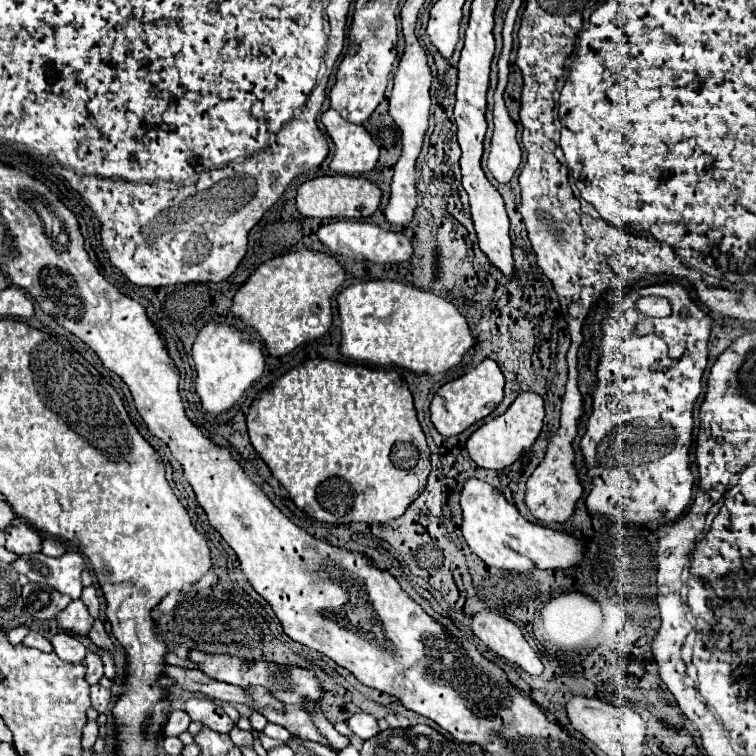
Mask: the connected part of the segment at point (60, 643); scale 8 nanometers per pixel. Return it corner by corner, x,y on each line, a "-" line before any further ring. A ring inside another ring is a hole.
59,632
51,638
51,644
55,648
55,654
61,658
61,660
67,660
67,662
83,662
85,660
85,654
87,654
87,648
83,646
83,642
67,632

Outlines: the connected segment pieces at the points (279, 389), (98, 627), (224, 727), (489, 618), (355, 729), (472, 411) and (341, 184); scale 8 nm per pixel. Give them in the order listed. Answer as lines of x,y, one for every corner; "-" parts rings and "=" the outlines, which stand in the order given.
315,358
309,362
299,364
297,368
289,370
281,378
275,380
273,386
265,388
257,400
253,400
249,412
247,412
247,428
249,428
249,438
257,454
265,460
265,464
271,468
273,476
281,482
281,486
291,494
293,502
297,508
307,512
311,518
321,520
321,522
331,522
331,524
349,524
349,522
389,522
399,518
407,506
419,498
419,494
425,490
427,476
431,472
431,460
429,460
429,446
425,442
425,434
417,422
417,412
413,408
413,396
409,392
407,382
401,378
399,372
387,370
387,368
373,368
365,364
343,364
337,360
327,360
327,358
=
97,618
95,620
95,624
91,626
91,630
89,630
89,640
95,644
95,646
99,646
99,648
103,648
103,650
113,650
115,646
113,646
113,642
111,642
111,638
109,638
109,634
105,632
105,626
103,626
103,622
=
197,696
187,700
185,712
191,716
191,720
199,720
203,722
203,726
209,726
211,730
217,730
217,732
231,732
231,728
235,726
231,718
223,712
221,704
213,702
207,696
=
477,612
473,616
473,634
479,636
501,658
521,666
525,672
533,676
543,672
541,660
523,638
519,626
511,620
495,612
=
359,712
359,714
353,714
349,720
347,720
347,726
351,728
353,734
357,734
361,740
369,740
373,736
377,736
381,730
377,726
377,720
371,716
371,714
365,714
365,712
=
483,360
477,368
467,372
465,376
447,382
441,386
431,402
431,422
443,438
457,436
473,426
477,420
489,416
503,400
503,372
499,370
495,360
=
319,176
307,180
297,190
297,208
303,216
309,218
349,218
349,220
365,220
369,218
381,202
381,190
367,178
361,176

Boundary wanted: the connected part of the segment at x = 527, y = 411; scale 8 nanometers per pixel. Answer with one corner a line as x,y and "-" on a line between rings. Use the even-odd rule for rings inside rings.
525,392
519,394
517,400
509,406
509,410
483,424
481,428
477,428
471,438
467,440
467,452
471,456
471,460
481,466
481,468
489,468
489,470
503,470
507,466
511,466
515,460
519,460
525,452
529,452
533,448
533,442
537,440
541,428
543,428
543,418
545,418
545,410
543,410
543,400
541,396
533,394
533,392

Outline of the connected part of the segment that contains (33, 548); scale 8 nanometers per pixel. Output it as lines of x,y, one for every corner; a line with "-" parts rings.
15,518
11,522
11,526
5,530
5,538
7,538
5,548
15,554
41,552
41,544
43,544
41,532
37,532
29,522
25,522
21,518

